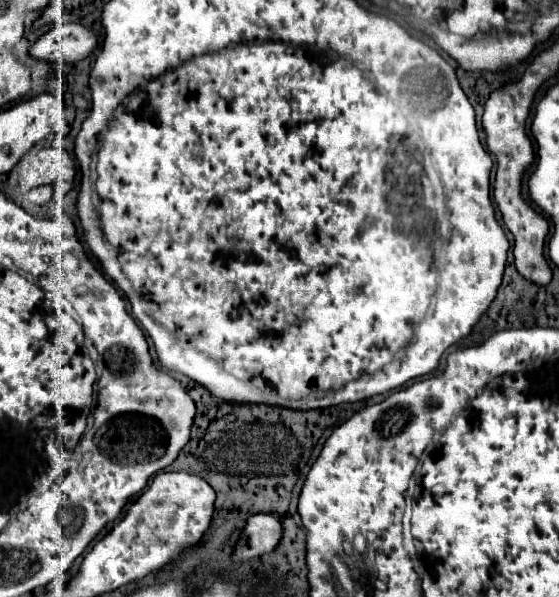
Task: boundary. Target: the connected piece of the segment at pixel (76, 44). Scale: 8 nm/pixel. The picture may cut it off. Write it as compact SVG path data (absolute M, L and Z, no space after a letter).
M81 24L55 26L51 32L43 34L31 48L37 60L55 62L63 58L67 62L77 62L87 58L99 44L99 34Z

